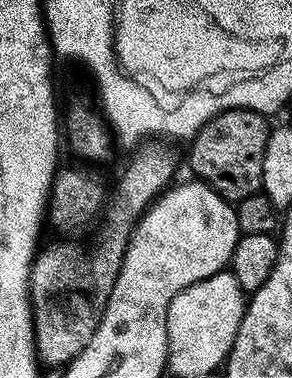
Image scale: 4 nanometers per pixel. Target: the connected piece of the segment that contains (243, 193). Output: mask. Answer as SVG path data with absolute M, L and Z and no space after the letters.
M231 108L218 112L206 123L200 125L198 134L192 137L188 152L188 164L192 167L191 175L203 180L215 190L223 200L239 202L257 195L262 189L262 158L266 158L266 142L270 131L269 117L262 112L249 108Z

